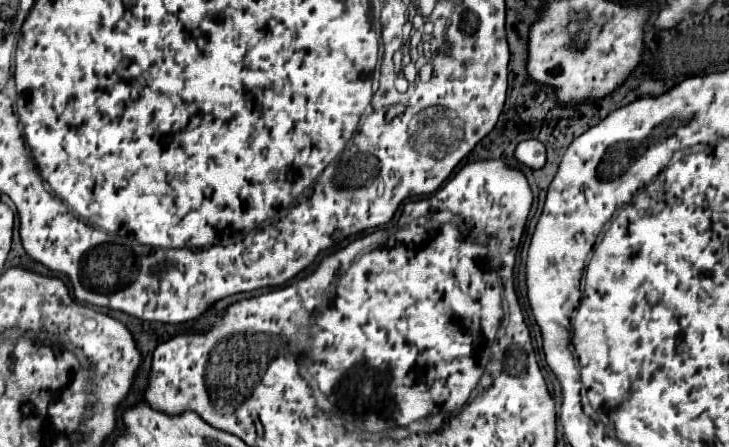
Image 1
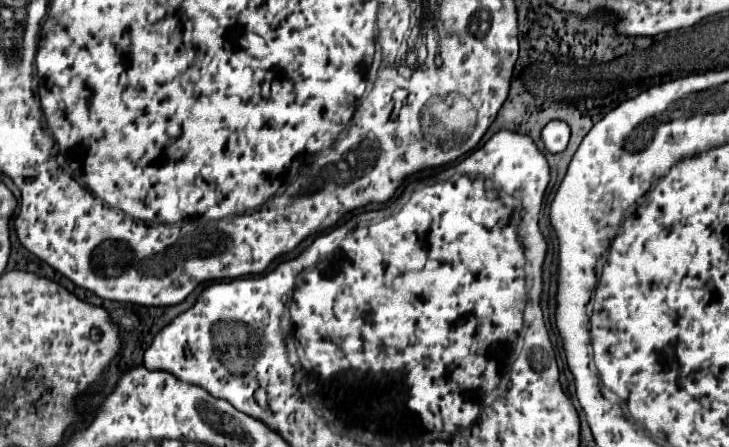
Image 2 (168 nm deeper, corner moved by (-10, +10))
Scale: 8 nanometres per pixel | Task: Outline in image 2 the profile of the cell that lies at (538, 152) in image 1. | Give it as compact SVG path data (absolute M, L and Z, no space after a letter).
M552 120L542 130L542 140L548 152L562 152L570 140L570 126L562 120Z

